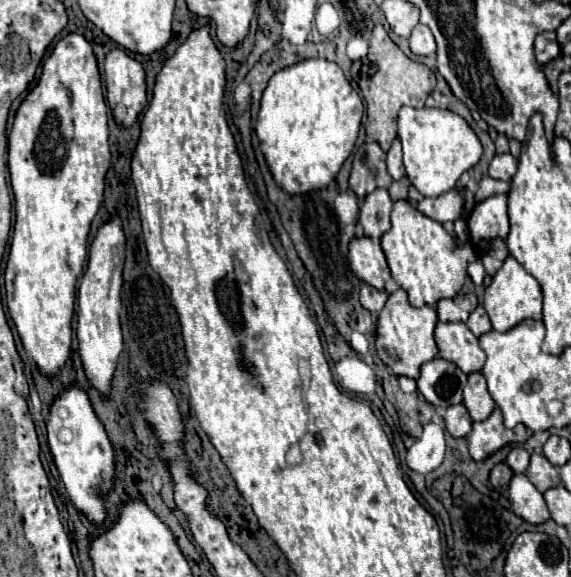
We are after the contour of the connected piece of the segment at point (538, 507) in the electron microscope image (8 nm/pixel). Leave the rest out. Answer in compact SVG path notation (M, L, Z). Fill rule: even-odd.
M525 475L511 477L509 501L511 501L513 513L523 517L529 523L539 525L551 517L543 495L535 489L535 485L531 485L531 481Z

